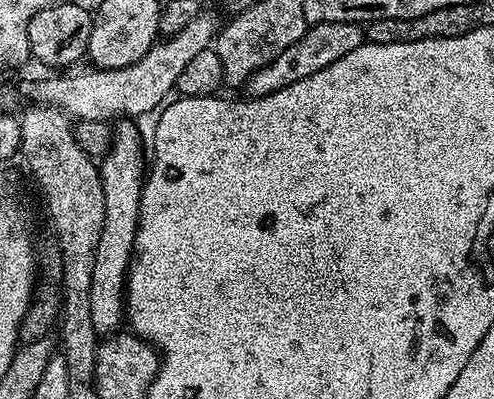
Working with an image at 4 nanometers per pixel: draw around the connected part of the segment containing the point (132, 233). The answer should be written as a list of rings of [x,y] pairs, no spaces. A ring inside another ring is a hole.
[[[120,120],[112,126],[112,143],[99,159],[102,193],[105,201],[105,224],[95,249],[94,272],[90,285],[91,320],[97,335],[108,336],[121,329],[126,318],[128,265],[140,223],[140,197],[146,177],[146,142],[140,139],[135,121]]]

